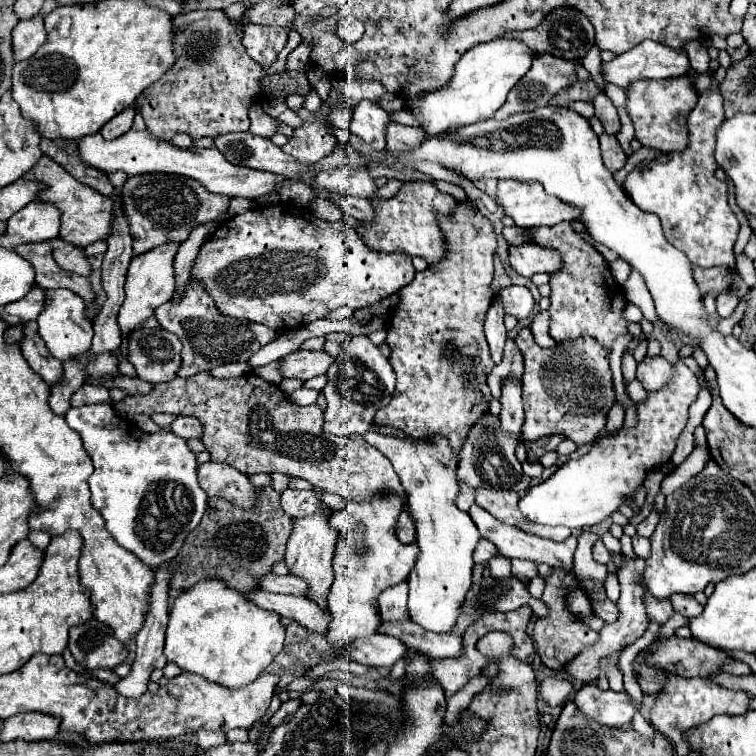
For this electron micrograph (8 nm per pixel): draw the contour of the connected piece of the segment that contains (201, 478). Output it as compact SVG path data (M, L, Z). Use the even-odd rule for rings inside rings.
M208 461L198 465L198 483L208 495L226 497L242 509L250 509L256 501L254 487L250 485L248 477L226 463Z

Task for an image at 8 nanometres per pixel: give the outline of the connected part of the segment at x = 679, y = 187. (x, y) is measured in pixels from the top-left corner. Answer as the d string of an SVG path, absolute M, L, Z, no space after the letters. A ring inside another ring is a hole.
M710 75L712 87L704 93L700 93L696 107L690 111L688 115L688 147L684 151L674 151L674 153L664 153L652 161L642 161L638 163L626 177L624 181L624 191L630 195L630 199L634 201L634 205L638 205L642 211L648 213L656 213L662 221L664 233L668 237L668 243L672 243L676 249L684 251L688 255L688 259L692 261L692 265L700 265L700 267L724 267L734 271L734 253L732 247L736 243L738 231L740 231L740 223L738 217L734 215L732 207L728 205L728 185L726 181L718 181L714 177L716 171L716 159L714 159L714 133L716 127L726 119L724 117L724 101L718 89L718 83L714 79L714 75Z

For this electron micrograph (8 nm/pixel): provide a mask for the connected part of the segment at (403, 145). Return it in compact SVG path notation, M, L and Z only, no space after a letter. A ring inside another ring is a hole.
M390 121L386 127L386 149L388 151L414 149L416 145L420 145L422 139L426 139L426 135L422 135L420 127L408 127L396 121Z

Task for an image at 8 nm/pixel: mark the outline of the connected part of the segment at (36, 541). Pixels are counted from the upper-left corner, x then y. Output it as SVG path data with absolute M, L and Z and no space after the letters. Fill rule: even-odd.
M28 531L28 541L38 547L38 549L44 549L50 541L50 535L48 533L42 533L42 531Z

